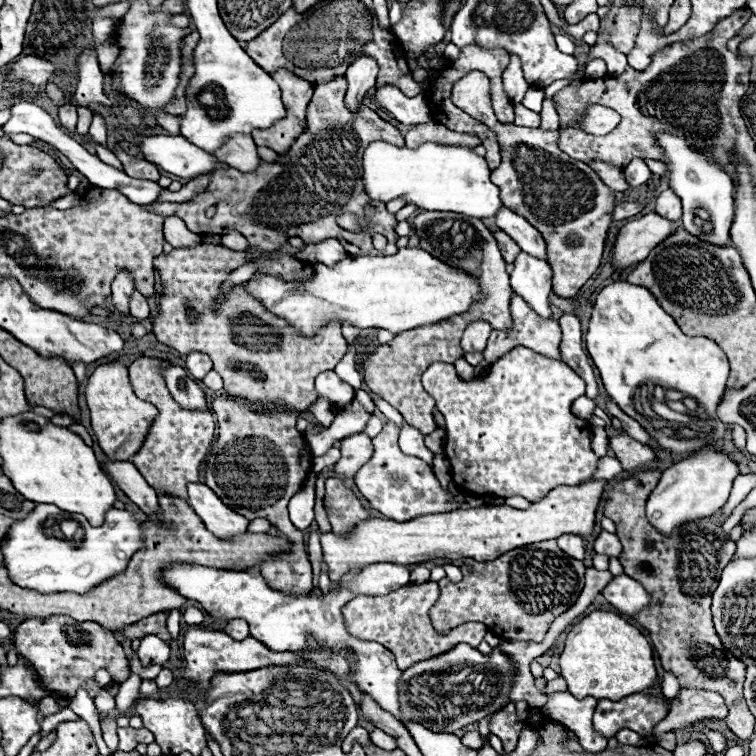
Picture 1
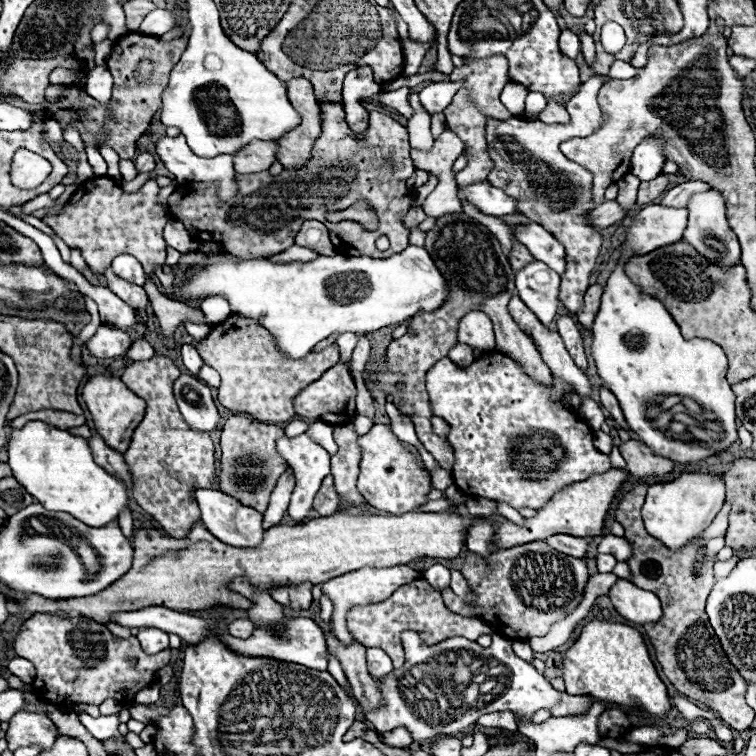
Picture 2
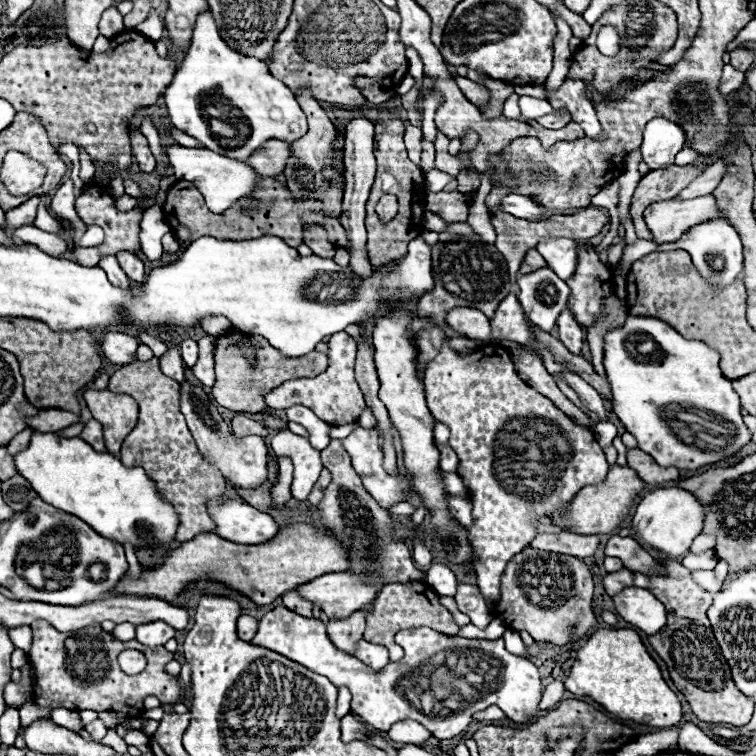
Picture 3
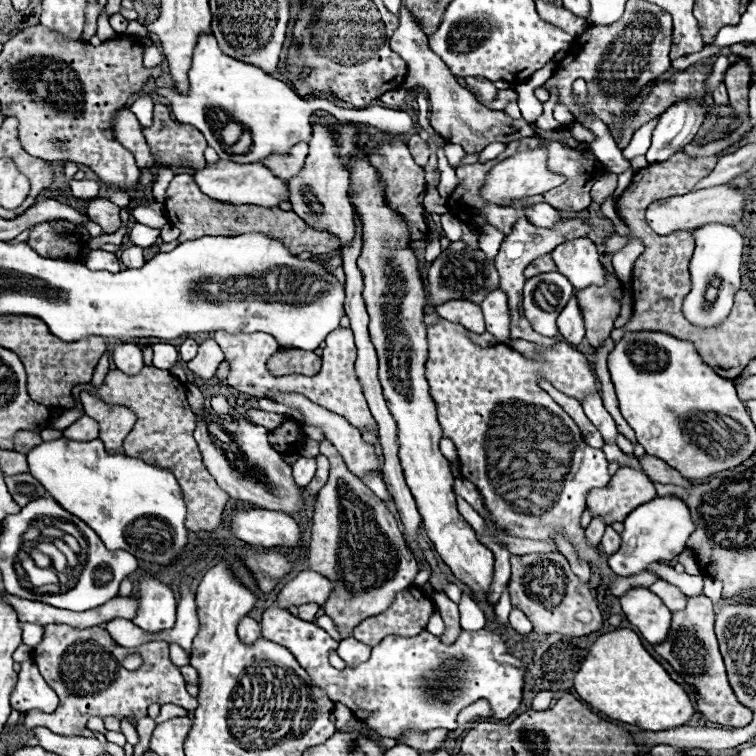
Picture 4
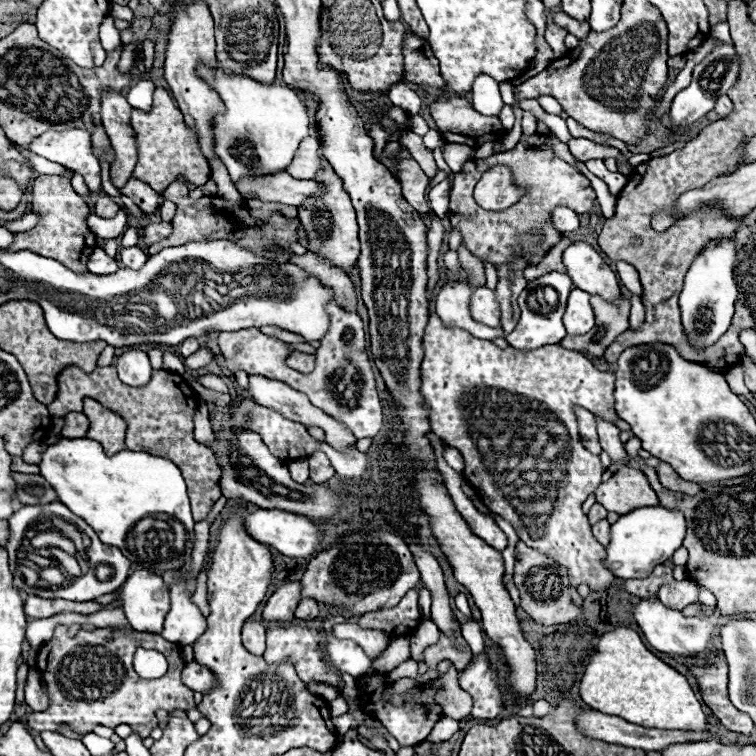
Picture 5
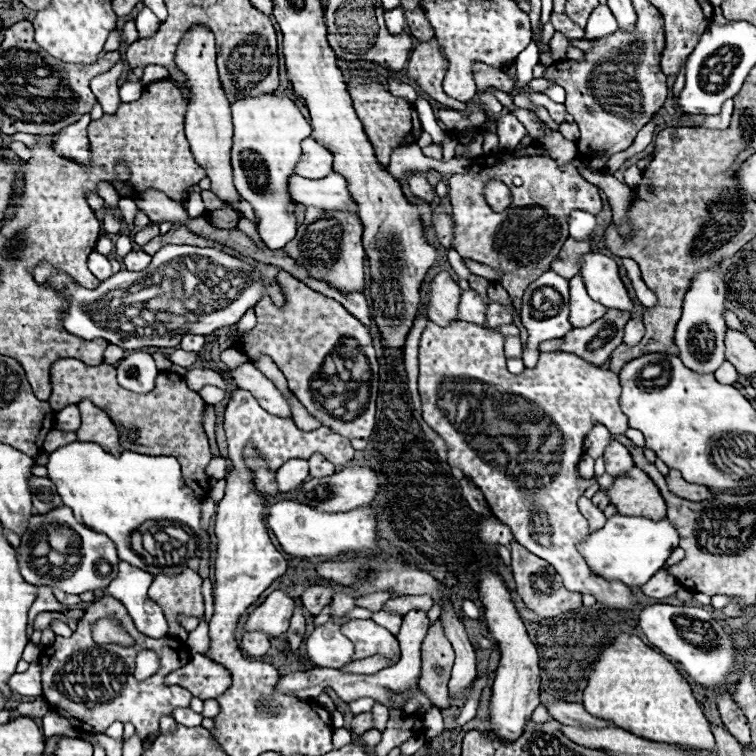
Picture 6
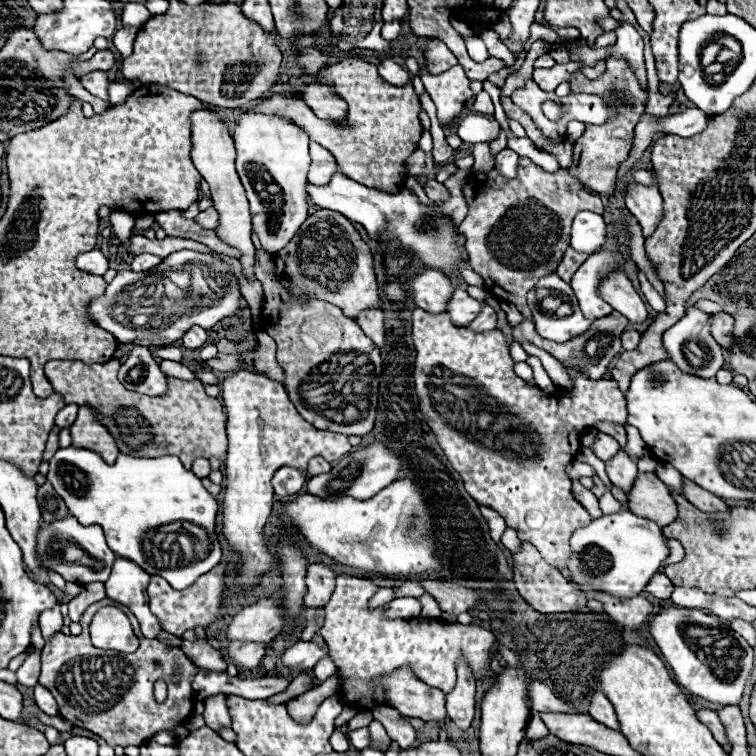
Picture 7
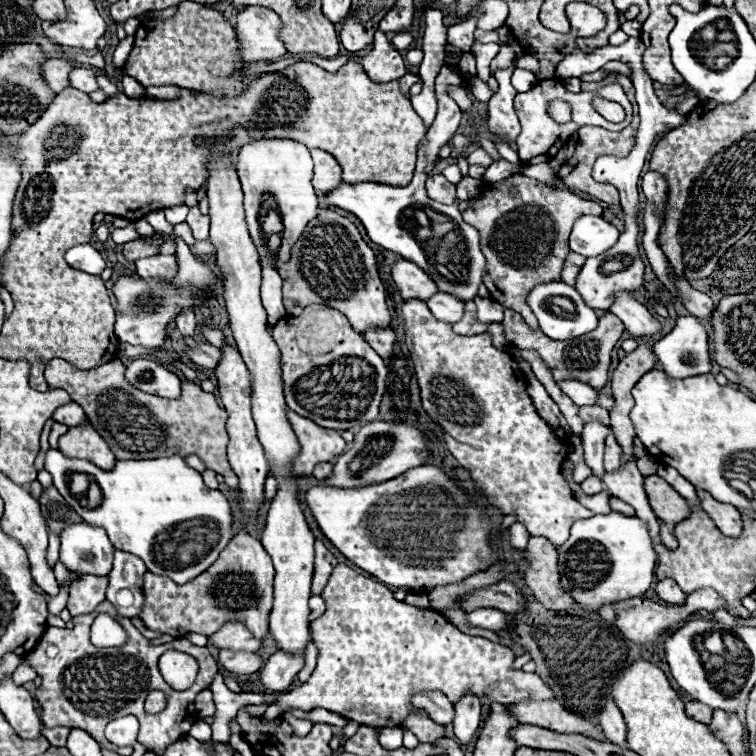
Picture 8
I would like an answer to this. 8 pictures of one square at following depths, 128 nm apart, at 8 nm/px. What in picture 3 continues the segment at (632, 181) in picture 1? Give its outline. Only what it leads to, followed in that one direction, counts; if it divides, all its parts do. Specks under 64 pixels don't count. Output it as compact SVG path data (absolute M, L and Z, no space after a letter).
M654 118L646 124L644 140L642 140L642 160L650 166L650 170L656 168L668 168L674 164L674 158L678 150L682 150L686 144L686 134L680 124L668 120L668 118Z

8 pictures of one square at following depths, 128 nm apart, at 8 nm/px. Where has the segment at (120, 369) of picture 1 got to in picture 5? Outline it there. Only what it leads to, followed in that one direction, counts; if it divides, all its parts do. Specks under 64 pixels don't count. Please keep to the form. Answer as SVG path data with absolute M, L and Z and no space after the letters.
M84 398L82 412L88 416L88 422L90 422L86 438L98 440L104 446L104 452L108 456L114 456L126 448L124 446L126 422L116 412L104 408L100 402L92 398Z

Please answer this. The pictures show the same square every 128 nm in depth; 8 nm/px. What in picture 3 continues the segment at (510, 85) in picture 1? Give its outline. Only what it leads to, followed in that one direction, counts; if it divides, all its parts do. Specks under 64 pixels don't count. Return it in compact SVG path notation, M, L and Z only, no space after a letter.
M512 94L504 102L504 116L508 118L520 118L520 108L518 108L518 94Z

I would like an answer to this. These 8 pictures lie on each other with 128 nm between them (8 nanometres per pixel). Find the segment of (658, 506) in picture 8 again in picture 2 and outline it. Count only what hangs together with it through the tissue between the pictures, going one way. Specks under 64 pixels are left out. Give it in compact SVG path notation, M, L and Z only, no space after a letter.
M610 468L608 472L600 476L592 476L584 482L576 482L560 490L558 494L554 494L552 500L544 508L540 508L534 518L528 518L526 526L516 526L508 520L498 522L496 538L494 538L496 548L512 548L512 546L520 546L520 544L536 542L536 540L546 540L548 536L554 536L554 534L570 534L570 536L582 536L582 538L600 536L604 530L604 518L610 510L610 504L628 476L630 474L626 470Z

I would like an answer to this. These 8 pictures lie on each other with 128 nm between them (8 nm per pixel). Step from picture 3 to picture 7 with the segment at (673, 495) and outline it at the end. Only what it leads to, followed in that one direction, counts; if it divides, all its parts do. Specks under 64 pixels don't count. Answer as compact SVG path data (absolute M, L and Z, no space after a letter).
M628 510L596 518L588 526L578 528L570 538L570 548L572 554L568 558L568 570L572 582L618 598L638 596L668 556L662 528Z

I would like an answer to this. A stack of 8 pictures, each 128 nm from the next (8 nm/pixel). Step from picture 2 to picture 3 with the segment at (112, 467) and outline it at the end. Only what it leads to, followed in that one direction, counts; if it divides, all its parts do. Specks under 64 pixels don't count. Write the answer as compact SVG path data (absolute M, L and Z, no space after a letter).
M88 420L88 422L84 424L84 430L82 430L80 438L86 440L88 444L96 446L94 450L98 450L98 452L106 452L106 446L104 446L104 440L102 440L102 424L100 424L100 422L96 422L96 420Z

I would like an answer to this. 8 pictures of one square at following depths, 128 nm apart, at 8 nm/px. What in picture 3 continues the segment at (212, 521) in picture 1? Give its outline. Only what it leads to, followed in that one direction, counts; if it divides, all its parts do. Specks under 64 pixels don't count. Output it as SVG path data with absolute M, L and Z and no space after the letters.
M220 500L220 502L210 502L208 508L210 508L210 514L216 522L216 534L220 538L230 540L230 542L236 542L236 544L264 544L280 532L280 522L276 518L272 518L266 512L260 512L260 510L252 508L246 502Z

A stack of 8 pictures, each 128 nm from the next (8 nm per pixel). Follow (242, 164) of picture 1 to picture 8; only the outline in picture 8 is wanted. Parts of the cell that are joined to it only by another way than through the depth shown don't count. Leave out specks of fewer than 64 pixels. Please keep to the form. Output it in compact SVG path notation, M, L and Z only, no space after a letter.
M312 148L310 150L314 158L314 178L312 184L318 192L328 192L334 190L342 182L342 168L336 162L336 158L324 150Z

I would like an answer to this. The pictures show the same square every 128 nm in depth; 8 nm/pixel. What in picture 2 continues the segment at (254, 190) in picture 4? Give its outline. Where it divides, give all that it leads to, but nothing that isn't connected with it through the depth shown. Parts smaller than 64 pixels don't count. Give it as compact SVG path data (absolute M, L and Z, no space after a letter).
M176 136L176 138L160 138L156 142L156 152L162 158L162 162L166 164L166 168L176 176L176 180L182 182L206 182L206 184L216 184L220 186L220 202L226 202L228 198L232 198L238 192L238 182L236 182L236 170L234 170L234 162L230 154L218 154L214 158L200 158L196 156L188 146L184 136Z

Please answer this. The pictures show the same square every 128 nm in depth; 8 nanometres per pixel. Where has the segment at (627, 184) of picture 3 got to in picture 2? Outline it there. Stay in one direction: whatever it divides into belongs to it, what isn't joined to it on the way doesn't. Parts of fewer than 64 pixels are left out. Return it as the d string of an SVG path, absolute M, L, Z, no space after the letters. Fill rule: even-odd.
M622 242L622 256L616 264L616 270L606 282L606 292L592 328L592 356L598 366L598 374L606 386L614 392L624 412L624 418L632 432L638 434L638 440L654 450L656 456L688 464L698 462L708 456L718 454L738 440L736 432L736 396L726 382L726 354L722 348L704 338L686 340L680 334L680 328L664 306L650 296L640 294L640 288L630 282L624 274L624 264L634 256L628 242ZM658 396L688 396L698 402L706 411L711 411L721 422L725 437L718 446L702 446L698 443L686 443L667 438L663 432L656 430L644 410L648 402Z

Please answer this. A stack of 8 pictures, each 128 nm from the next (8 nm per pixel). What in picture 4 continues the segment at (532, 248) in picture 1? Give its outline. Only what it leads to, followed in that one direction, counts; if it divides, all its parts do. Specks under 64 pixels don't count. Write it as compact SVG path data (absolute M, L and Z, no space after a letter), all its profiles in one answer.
M576 238L550 252L558 272L564 274L576 290L606 284L606 270L598 260L596 244L588 238Z

